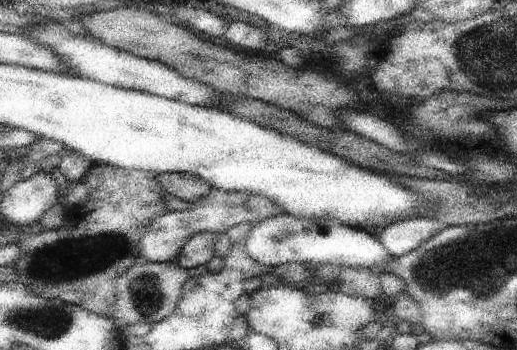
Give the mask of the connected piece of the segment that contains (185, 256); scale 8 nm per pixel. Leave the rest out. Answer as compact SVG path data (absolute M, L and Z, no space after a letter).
M199 232L194 235L181 249L177 257L177 265L188 270L211 261L215 257L217 239L218 234L215 232Z

